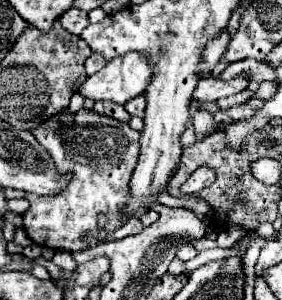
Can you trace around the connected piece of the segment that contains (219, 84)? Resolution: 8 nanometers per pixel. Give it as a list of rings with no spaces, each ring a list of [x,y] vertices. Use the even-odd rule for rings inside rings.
[[[239,74],[239,76],[235,76],[229,82],[225,82],[221,78],[211,78],[209,76],[209,78],[203,78],[199,82],[199,86],[193,92],[193,98],[199,100],[199,102],[215,102],[219,98],[243,92],[249,86],[249,82],[251,82],[249,74]]]

